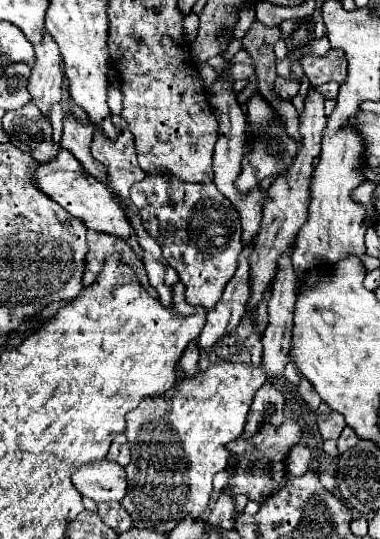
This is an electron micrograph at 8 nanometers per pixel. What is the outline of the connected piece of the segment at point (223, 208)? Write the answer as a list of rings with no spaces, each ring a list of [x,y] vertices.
[[[147,175],[131,187],[131,201],[139,209],[145,231],[161,245],[165,261],[185,285],[187,303],[215,307],[243,249],[237,209],[217,191],[215,183],[185,183],[173,175]]]

